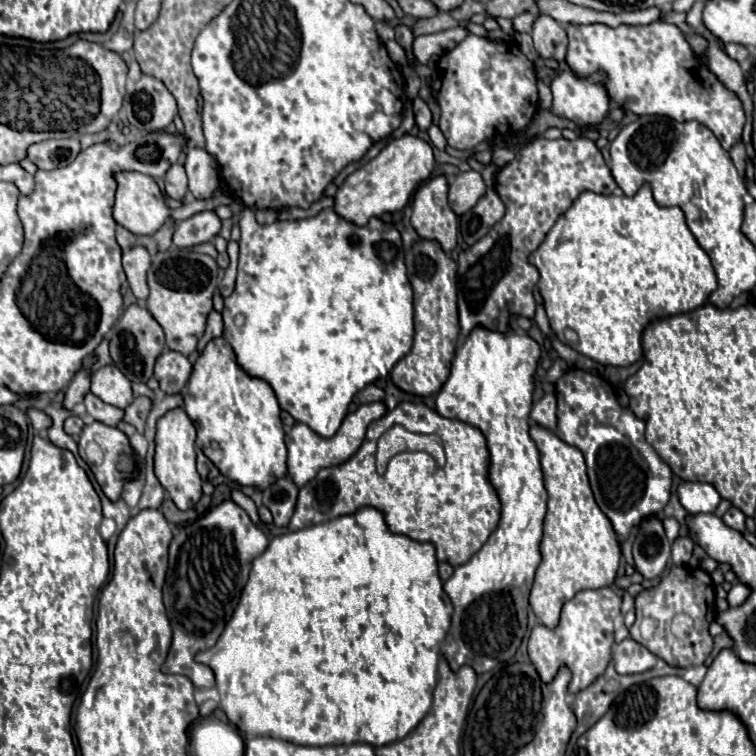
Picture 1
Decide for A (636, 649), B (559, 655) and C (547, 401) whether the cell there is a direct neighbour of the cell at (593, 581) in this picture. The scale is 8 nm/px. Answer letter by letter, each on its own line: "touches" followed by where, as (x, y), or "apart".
A: apart
B: touches (568, 600)
C: touches (543, 426)

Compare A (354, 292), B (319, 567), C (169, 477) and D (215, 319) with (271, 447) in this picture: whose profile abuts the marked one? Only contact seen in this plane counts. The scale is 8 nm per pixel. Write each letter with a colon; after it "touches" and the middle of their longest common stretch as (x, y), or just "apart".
A: touches (251, 374)
B: apart
C: touches (193, 426)
D: touches (207, 342)

